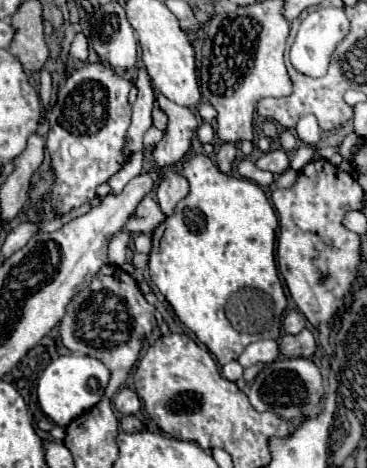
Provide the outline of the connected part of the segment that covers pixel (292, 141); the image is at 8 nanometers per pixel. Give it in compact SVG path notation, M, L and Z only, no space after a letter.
M285 129L285 131L279 133L279 143L281 143L281 147L283 147L285 151L293 151L293 149L297 147L297 137L295 137L293 131Z

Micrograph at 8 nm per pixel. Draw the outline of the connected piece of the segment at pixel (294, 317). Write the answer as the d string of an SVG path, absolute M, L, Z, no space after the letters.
M289 311L283 319L283 329L289 335L297 335L305 327L305 319L299 315L299 311Z

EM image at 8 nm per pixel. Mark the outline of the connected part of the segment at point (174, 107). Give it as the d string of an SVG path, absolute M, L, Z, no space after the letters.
M157 93L157 103L167 113L169 125L167 125L163 141L159 141L159 145L153 149L151 163L153 163L153 167L167 169L167 167L179 163L183 159L183 155L189 151L191 137L197 129L197 119L191 109L169 101L161 93Z

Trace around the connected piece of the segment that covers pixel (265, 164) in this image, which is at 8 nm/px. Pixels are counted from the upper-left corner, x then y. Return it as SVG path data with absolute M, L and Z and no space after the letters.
M277 149L277 151L269 151L269 153L263 153L255 165L263 171L271 171L273 175L279 175L283 171L289 169L289 155L283 151L283 149Z

